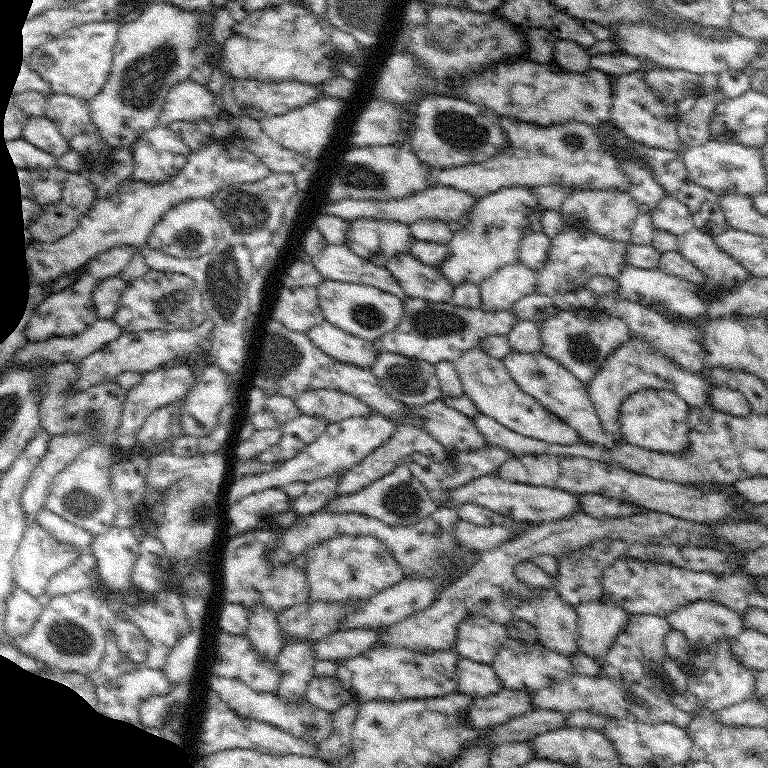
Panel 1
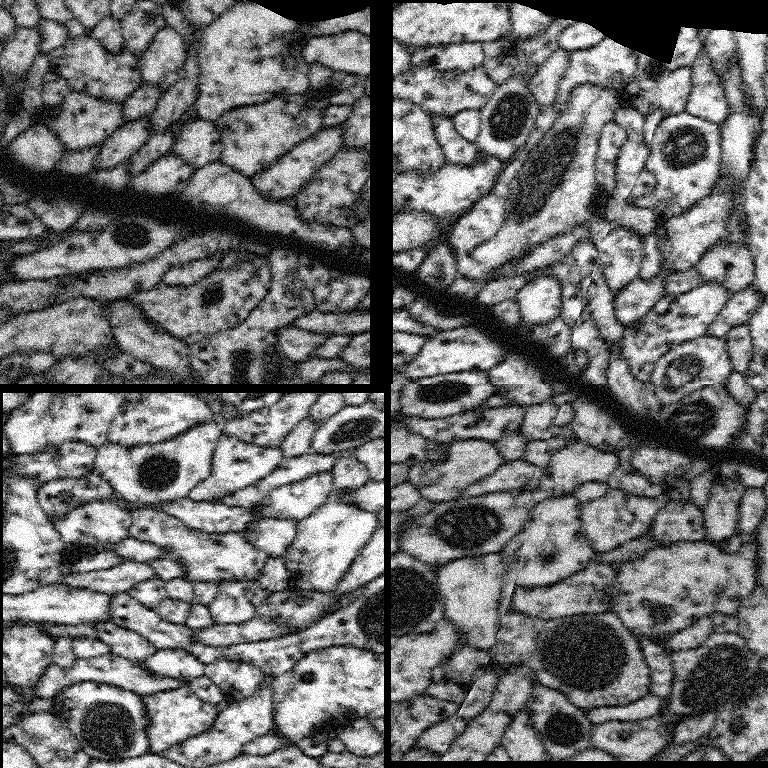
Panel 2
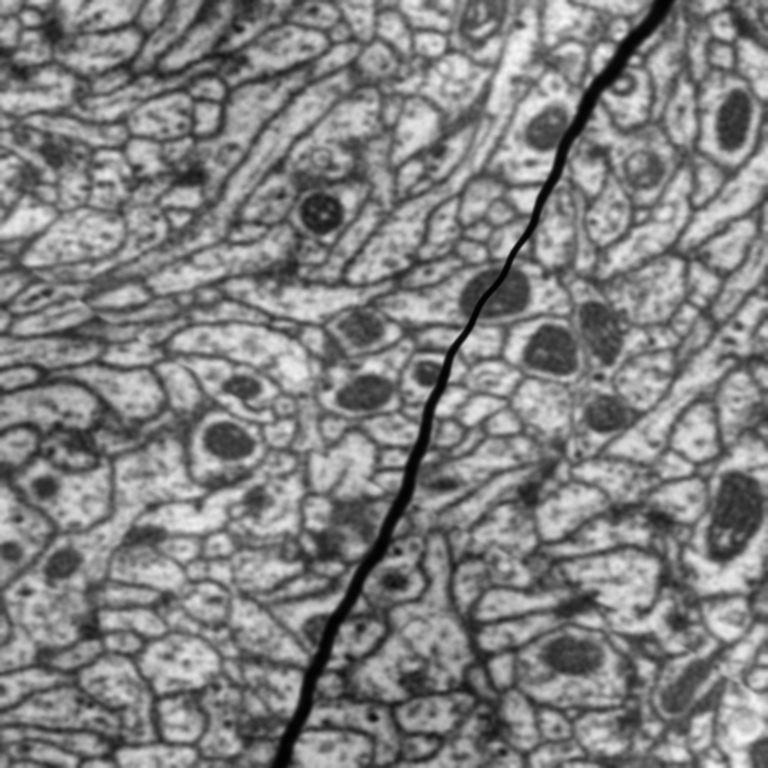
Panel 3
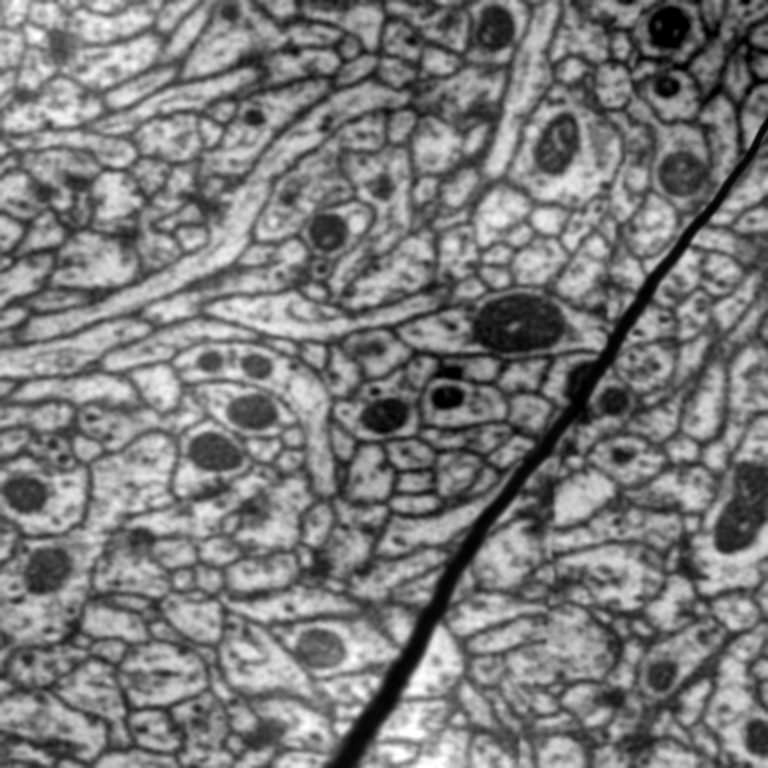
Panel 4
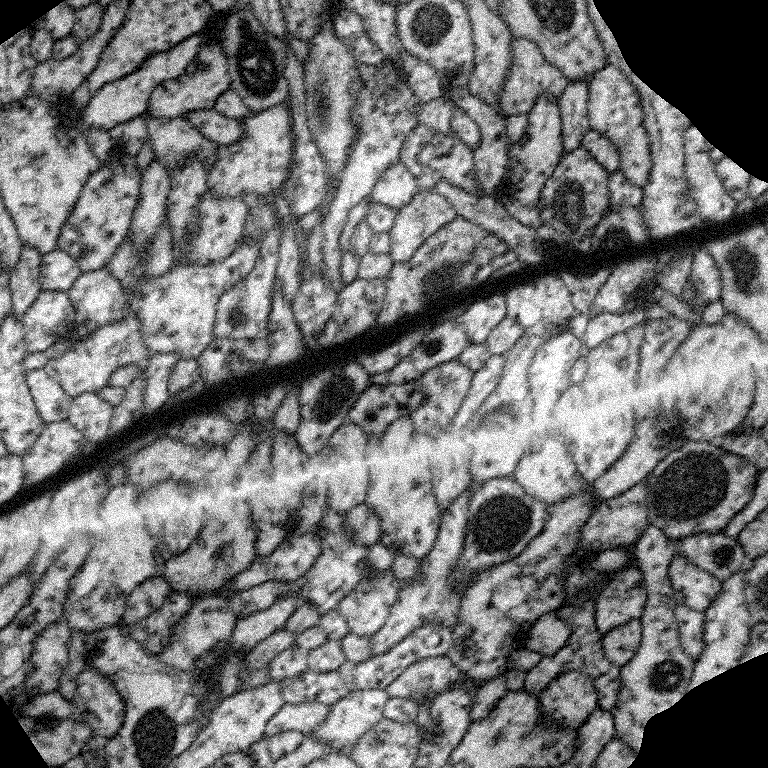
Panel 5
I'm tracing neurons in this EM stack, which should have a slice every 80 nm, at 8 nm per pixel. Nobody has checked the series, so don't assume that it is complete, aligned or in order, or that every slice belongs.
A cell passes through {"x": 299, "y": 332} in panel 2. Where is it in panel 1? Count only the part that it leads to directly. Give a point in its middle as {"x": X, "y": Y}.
{"x": 722, "y": 445}

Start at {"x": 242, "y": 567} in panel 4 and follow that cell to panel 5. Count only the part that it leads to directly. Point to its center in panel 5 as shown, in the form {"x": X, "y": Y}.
{"x": 364, "y": 610}

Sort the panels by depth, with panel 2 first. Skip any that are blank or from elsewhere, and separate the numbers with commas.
2, 5, 1, 3, 4

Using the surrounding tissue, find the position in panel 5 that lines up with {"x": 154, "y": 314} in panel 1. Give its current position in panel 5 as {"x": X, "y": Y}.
{"x": 569, "y": 175}

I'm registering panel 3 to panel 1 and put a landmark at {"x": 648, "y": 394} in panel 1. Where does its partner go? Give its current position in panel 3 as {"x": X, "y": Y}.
{"x": 153, "y": 422}

